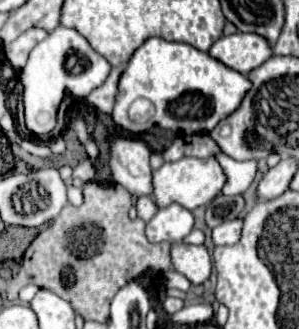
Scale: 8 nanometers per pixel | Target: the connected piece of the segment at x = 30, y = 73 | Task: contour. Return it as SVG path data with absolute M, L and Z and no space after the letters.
M59 25L57 29L53 29L39 45L35 45L35 49L29 55L27 65L19 71L19 81L23 83L25 91L23 91L23 105L25 105L25 121L29 131L33 131L35 135L45 135L55 127L55 115L57 115L57 107L59 103L71 95L71 97L87 97L93 89L97 89L99 85L103 85L103 81L107 79L111 71L111 65L99 57L99 53L95 53L95 49L91 49L89 41L85 37L81 37L75 29L63 27Z

